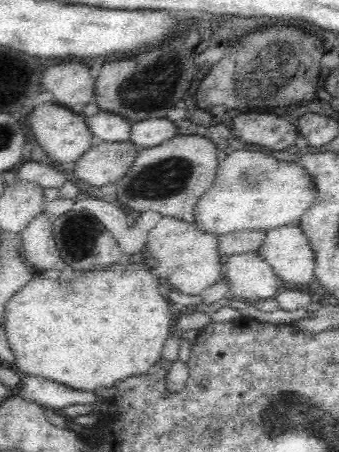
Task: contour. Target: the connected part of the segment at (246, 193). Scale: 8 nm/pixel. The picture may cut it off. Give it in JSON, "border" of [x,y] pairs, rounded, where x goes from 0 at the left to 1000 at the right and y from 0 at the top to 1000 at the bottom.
{"border":[[[693,332],[643,361],[637,392],[622,416],[581,442],[572,465],[575,496],[611,515],[646,522],[708,509],[788,513],[835,498],[882,496],[894,471],[935,440],[935,409],[923,405],[917,387],[900,378],[900,369],[888,369],[882,358],[820,354],[788,332]]]}

